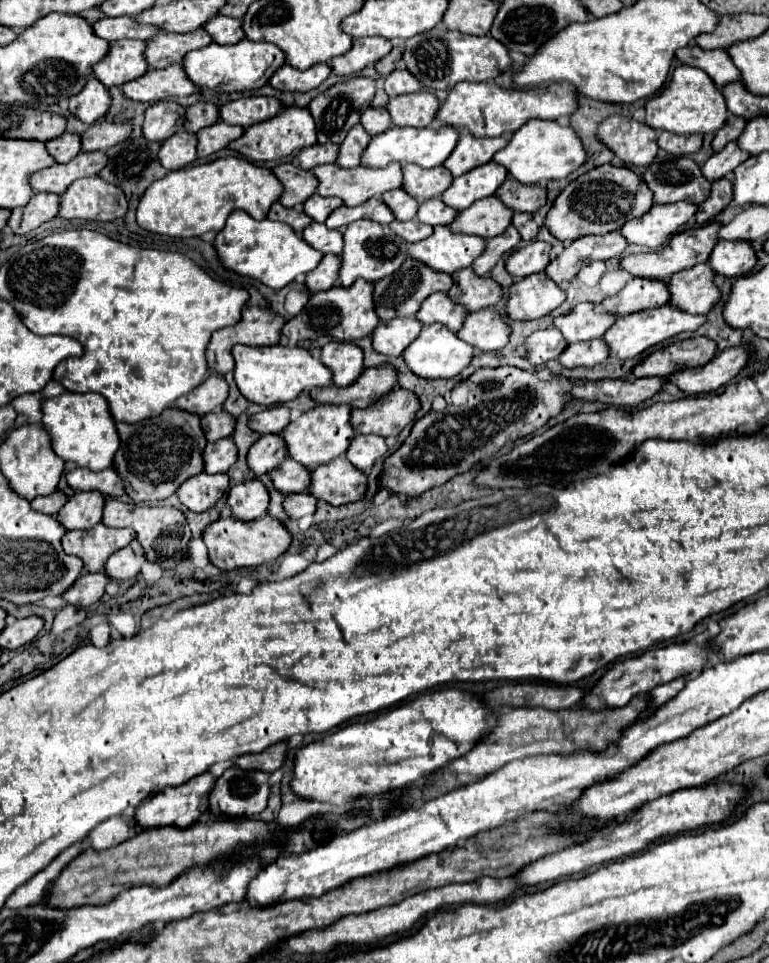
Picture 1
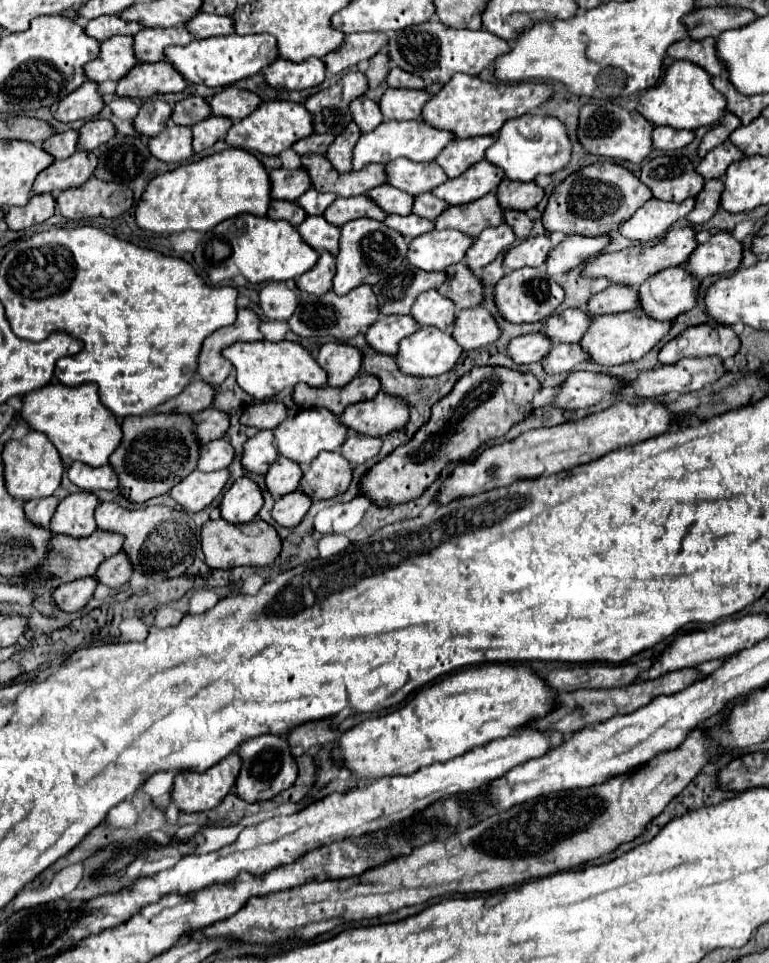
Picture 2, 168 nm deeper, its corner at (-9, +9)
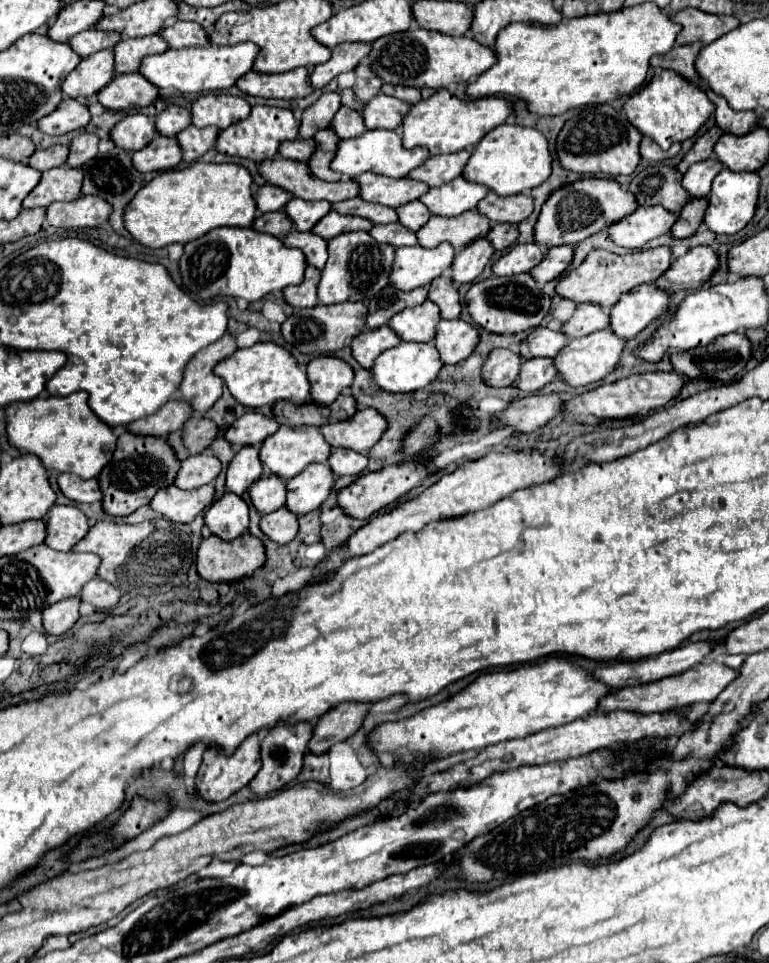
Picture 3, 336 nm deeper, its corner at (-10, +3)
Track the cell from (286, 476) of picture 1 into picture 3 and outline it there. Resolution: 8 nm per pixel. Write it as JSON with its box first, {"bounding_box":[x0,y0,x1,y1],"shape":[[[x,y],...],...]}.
{"bounding_box":[248,473,286,515],"shape":[[[266,473],[250,487],[248,495],[250,495],[250,501],[256,507],[256,511],[266,515],[266,513],[272,513],[272,511],[284,507],[286,483],[280,477],[276,477],[274,473]]]}

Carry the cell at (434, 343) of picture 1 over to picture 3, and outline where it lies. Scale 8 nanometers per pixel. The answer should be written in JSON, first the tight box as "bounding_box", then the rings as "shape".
{"bounding_box":[370,343,442,393],"shape":[[[400,343],[388,351],[384,351],[372,365],[370,373],[374,383],[388,391],[388,393],[410,393],[416,389],[422,389],[426,385],[430,385],[438,371],[440,371],[442,363],[438,357],[438,351],[434,349],[432,343]]]}

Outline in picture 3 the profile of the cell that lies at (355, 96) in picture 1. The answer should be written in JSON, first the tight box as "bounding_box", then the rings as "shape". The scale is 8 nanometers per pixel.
{"bounding_box":[298,93,340,139],"shape":[[[324,93],[314,105],[304,109],[298,135],[302,139],[312,139],[320,129],[326,129],[332,123],[332,117],[338,109],[340,109],[340,95]]]}

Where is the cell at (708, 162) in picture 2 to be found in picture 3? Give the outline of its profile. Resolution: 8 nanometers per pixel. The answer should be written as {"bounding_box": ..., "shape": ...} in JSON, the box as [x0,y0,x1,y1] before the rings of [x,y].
{"bounding_box":[682,157,722,197],"shape":[[[714,157],[706,159],[706,161],[700,161],[700,163],[694,163],[694,165],[690,165],[688,171],[684,173],[682,187],[686,189],[686,193],[688,193],[690,197],[708,197],[712,179],[714,179],[720,171],[722,171],[720,161],[716,161]]]}

